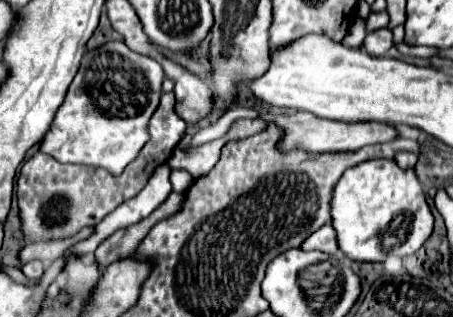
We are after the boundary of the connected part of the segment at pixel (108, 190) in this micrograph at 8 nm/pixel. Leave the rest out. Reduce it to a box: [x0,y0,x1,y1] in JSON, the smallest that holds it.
[18,94,186,242]

